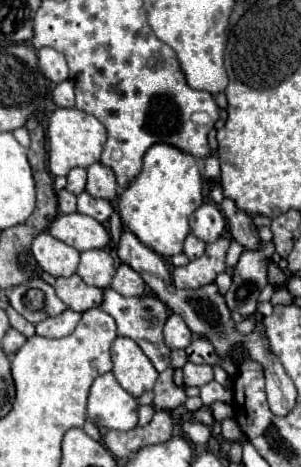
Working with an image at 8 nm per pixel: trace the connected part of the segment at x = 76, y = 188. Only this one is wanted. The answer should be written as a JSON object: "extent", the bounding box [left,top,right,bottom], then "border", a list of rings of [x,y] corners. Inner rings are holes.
{"extent":[67,168,87,194],"border":[[[73,168],[67,174],[67,190],[73,194],[81,194],[85,190],[85,182],[87,182],[87,174],[83,168]]]}

